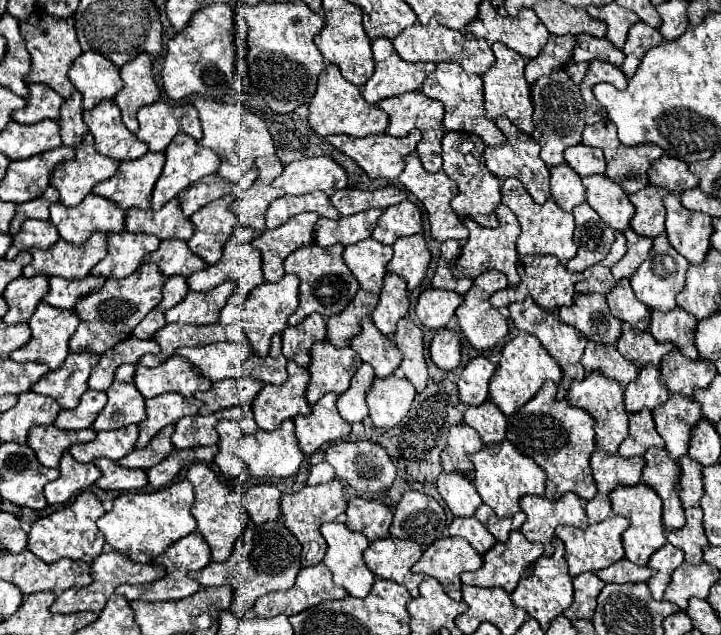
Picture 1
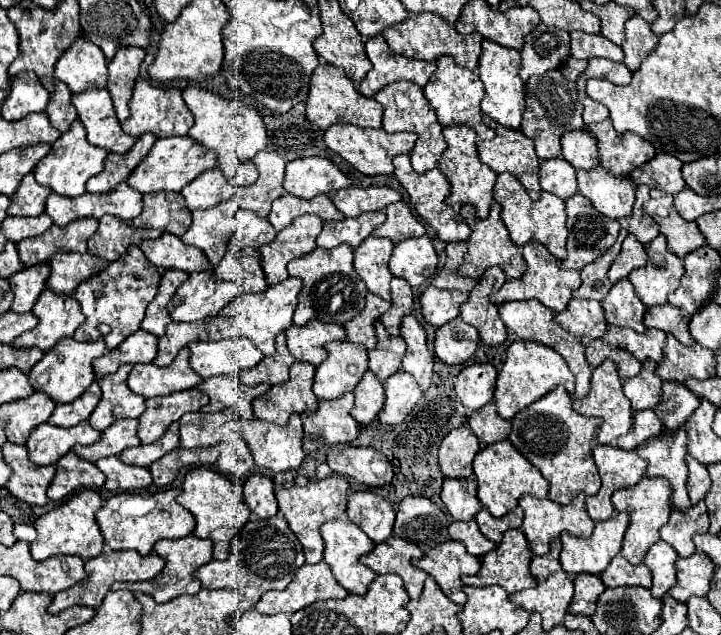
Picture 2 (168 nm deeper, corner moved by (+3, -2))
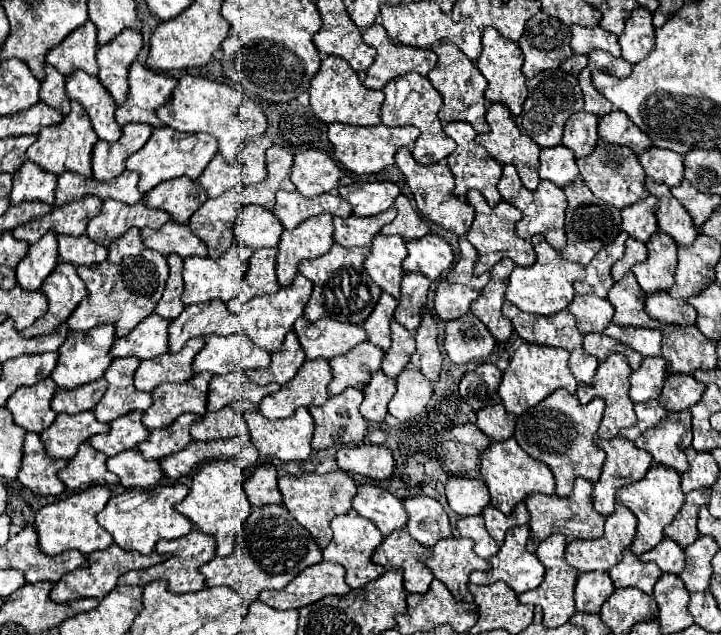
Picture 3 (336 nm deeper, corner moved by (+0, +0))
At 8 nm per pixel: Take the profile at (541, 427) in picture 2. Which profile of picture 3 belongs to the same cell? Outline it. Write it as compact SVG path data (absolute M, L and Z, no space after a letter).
M555 390L543 402L517 418L515 440L531 458L545 462L551 468L557 480L559 496L569 496L573 490L573 480L579 476L589 482L599 480L605 452L595 444L595 434L603 418L603 410L605 404L601 398L593 398L589 404L581 404L575 394L569 394L567 390Z

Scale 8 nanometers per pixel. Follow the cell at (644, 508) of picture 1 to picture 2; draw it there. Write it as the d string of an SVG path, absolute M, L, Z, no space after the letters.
M642 478L636 486L618 490L612 494L612 504L618 512L626 512L630 516L628 530L624 534L624 544L622 544L622 556L630 564L642 564L646 550L660 540L658 530L668 522L672 506L670 506L670 488L664 478Z

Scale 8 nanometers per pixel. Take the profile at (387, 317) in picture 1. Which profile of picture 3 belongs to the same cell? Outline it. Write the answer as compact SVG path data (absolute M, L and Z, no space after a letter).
M409 272L403 276L401 300L395 310L395 320L405 326L409 332L415 332L423 320L423 308L427 304L427 294L431 280L421 272Z

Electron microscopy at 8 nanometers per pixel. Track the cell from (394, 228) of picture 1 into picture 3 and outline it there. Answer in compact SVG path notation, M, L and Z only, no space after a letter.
M399 194L395 200L397 206L397 218L381 228L381 234L397 234L405 240L415 240L429 234L429 226L425 220L415 212L409 198L405 194Z

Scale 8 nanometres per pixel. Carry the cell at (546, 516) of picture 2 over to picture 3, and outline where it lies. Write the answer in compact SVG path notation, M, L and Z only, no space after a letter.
M575 480L573 492L567 498L559 498L557 494L529 494L527 500L527 510L531 514L529 520L529 528L531 528L531 538L527 544L529 552L537 550L537 544L547 540L547 536L551 534L565 534L569 538L599 538L603 536L603 524L605 518L593 508L593 484L589 480Z

